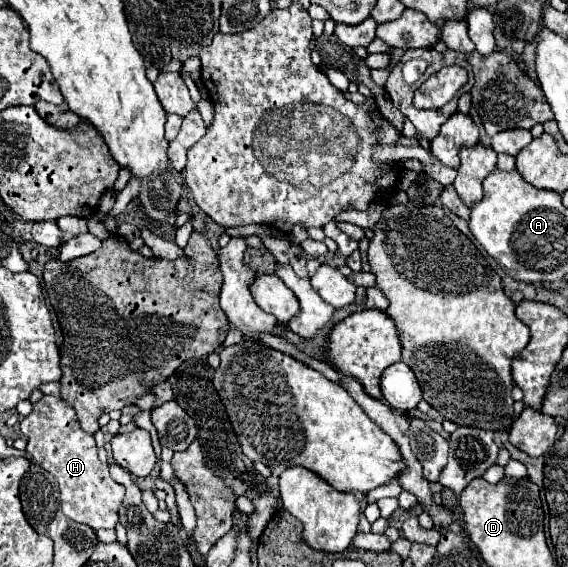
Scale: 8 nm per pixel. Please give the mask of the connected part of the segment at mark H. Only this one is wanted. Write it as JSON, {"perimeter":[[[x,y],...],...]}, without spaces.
{"perimeter":[[[42,396],[36,404],[32,404],[32,412],[20,422],[20,432],[28,438],[26,452],[32,454],[34,462],[40,464],[46,472],[50,472],[58,480],[60,496],[62,496],[62,512],[76,522],[92,526],[94,530],[114,528],[118,522],[118,508],[120,508],[122,498],[124,498],[124,486],[116,484],[108,472],[108,464],[100,462],[94,436],[80,428],[80,422],[76,418],[74,408],[68,402],[64,402],[62,398]]]}

